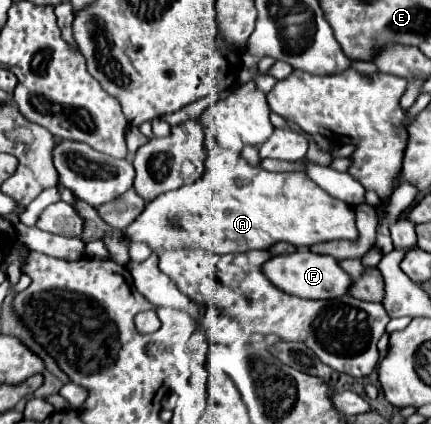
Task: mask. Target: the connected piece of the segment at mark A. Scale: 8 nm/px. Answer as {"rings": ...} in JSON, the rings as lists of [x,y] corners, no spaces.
{"rings":[[[222,148],[210,150],[204,164],[204,176],[198,178],[194,184],[160,194],[158,198],[148,202],[144,212],[124,230],[124,238],[128,242],[144,242],[156,252],[200,248],[214,254],[268,250],[276,242],[314,246],[328,240],[358,240],[354,206],[332,198],[304,172],[268,172],[260,166],[250,166],[240,154],[232,154]]]}

